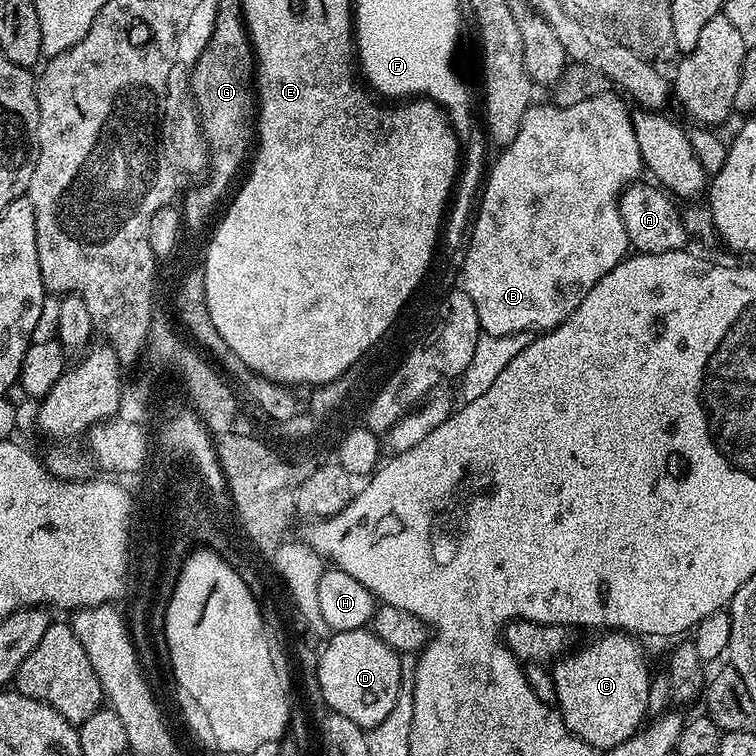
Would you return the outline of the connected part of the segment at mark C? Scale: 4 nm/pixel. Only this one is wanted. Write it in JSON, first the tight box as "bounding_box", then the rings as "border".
{"bounding_box":[551,630,650,750],"border":[[[608,630],[597,636],[600,637],[585,648],[577,647],[555,661],[551,673],[556,691],[555,707],[564,725],[585,744],[607,750],[626,742],[645,723],[650,671],[639,639],[619,630]]]}

